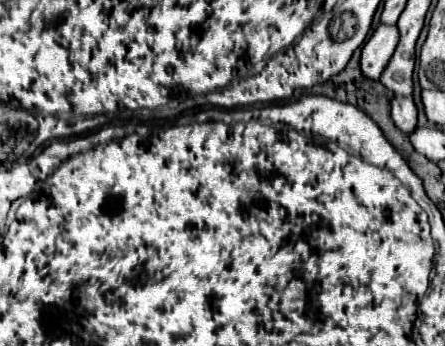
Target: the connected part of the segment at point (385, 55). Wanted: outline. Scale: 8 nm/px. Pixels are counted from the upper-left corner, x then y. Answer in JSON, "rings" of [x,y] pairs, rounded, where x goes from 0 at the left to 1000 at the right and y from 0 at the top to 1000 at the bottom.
{"rings":[[[852,69],[829,121],[816,133],[811,150],[811,202],[825,225],[847,231],[865,202],[870,179],[879,173],[888,133],[897,116],[897,87],[888,75]]]}

